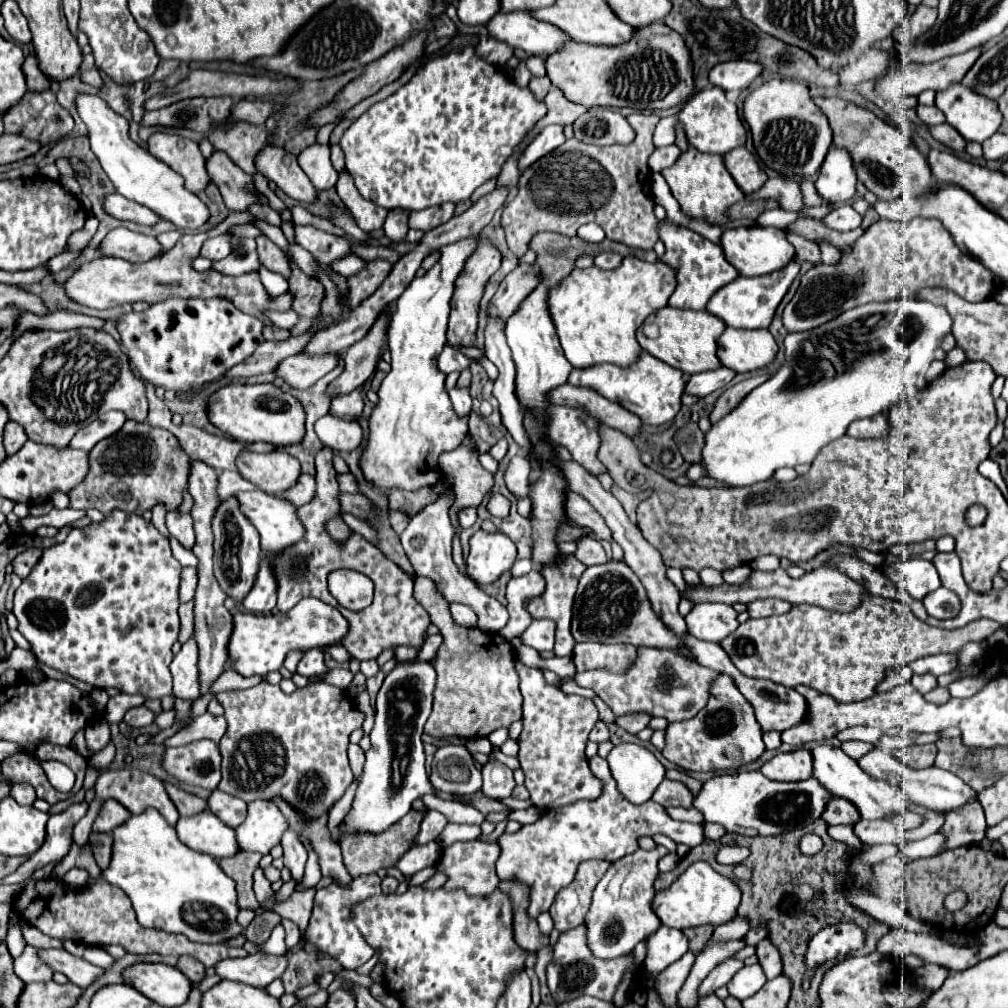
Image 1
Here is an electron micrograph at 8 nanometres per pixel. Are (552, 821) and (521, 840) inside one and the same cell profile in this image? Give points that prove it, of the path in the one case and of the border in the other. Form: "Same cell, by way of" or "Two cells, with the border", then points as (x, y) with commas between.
Same cell, by way of (542, 830)

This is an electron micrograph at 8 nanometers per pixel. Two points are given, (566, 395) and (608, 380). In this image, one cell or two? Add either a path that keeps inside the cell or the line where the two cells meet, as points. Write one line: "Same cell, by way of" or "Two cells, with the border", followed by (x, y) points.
Two cells, with the border (568, 382), (576, 387), (594, 389), (602, 397), (606, 397), (606, 399), (614, 401), (614, 403), (619, 403), (624, 409), (639, 417), (644, 427)

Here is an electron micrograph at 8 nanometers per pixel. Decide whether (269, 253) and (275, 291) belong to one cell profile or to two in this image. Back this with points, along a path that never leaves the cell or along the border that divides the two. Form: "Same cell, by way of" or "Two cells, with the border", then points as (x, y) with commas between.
Two cells, with the border (261, 266), (266, 267), (268, 271), (279, 273), (280, 275), (282, 275), (282, 277), (284, 277), (284, 279), (288, 280)

